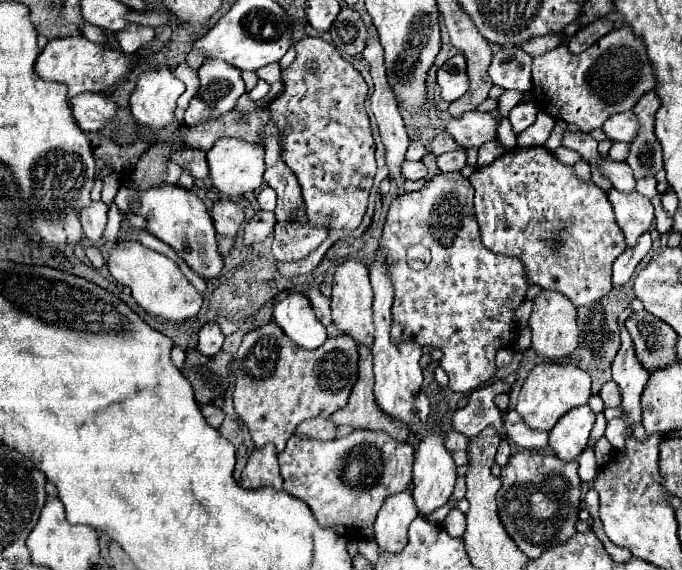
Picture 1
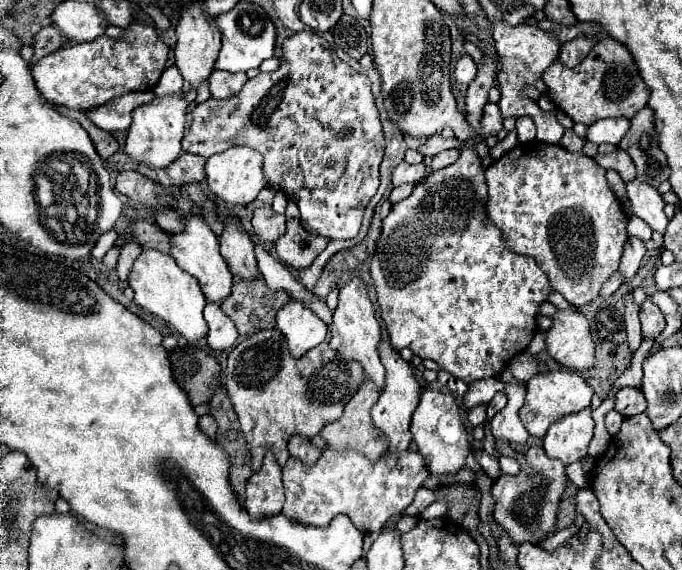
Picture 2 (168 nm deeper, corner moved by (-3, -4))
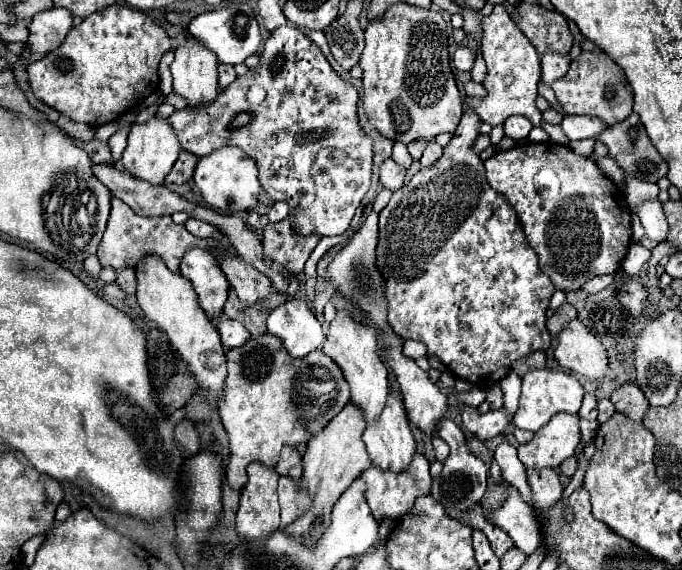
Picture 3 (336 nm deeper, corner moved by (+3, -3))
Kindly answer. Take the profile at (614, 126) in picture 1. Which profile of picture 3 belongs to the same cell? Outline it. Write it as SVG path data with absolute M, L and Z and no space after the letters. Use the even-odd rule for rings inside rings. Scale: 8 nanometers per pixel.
M565 115L561 121L561 129L569 139L587 139L587 137L599 135L603 129L607 129L607 125L593 117Z

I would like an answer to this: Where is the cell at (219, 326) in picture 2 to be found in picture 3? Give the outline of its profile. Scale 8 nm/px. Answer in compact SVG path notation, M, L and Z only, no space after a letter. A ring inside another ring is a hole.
M223 319L223 321L217 325L217 329L219 329L221 341L223 341L223 345L225 345L227 349L231 349L231 347L241 347L241 345L245 345L245 343L251 339L249 331L247 331L245 325L239 323L239 321Z

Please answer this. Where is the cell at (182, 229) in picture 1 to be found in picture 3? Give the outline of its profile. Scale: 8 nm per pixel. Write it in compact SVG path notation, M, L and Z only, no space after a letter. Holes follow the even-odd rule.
M199 247L189 249L181 261L181 273L191 281L205 315L209 319L217 319L223 313L229 283L213 253Z

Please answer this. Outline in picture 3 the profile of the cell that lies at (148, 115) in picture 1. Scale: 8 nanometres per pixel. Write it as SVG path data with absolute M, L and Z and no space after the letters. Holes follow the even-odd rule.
M153 117L143 125L135 123L131 127L129 141L127 141L127 147L123 151L121 163L123 163L123 167L129 175L133 175L137 179L143 179L143 181L149 181L149 183L155 183L155 185L161 185L165 175L171 171L173 163L177 161L179 151L181 151L181 147L177 143L177 137L173 135L173 131L169 131L167 119Z

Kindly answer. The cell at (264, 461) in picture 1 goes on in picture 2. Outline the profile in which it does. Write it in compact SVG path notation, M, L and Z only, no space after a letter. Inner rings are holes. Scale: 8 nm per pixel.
M267 452L263 466L257 472L253 472L253 476L247 480L247 494L243 504L251 518L263 518L279 514L283 500L285 496L281 466L277 464L273 452Z

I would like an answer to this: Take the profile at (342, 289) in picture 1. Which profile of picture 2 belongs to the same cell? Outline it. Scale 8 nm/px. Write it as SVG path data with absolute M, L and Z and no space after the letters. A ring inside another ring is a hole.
M353 276L339 290L339 304L337 304L337 310L333 312L333 324L331 324L329 344L343 358L361 362L361 366L365 370L365 376L373 380L373 384L375 384L377 390L383 388L383 380L385 380L385 368L383 368L383 364L379 360L379 354L377 354L379 336L381 336L381 326L375 320L375 310L373 310L373 304L369 300L367 286L365 286L365 282L359 276Z

